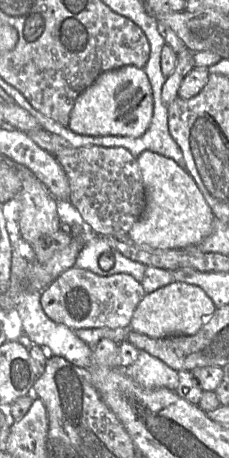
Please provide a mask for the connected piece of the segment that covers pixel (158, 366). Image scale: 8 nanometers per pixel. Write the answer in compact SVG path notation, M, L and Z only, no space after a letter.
M139 350L138 358L132 365L121 369L144 389L168 388L175 391L178 386L177 371L143 350Z

